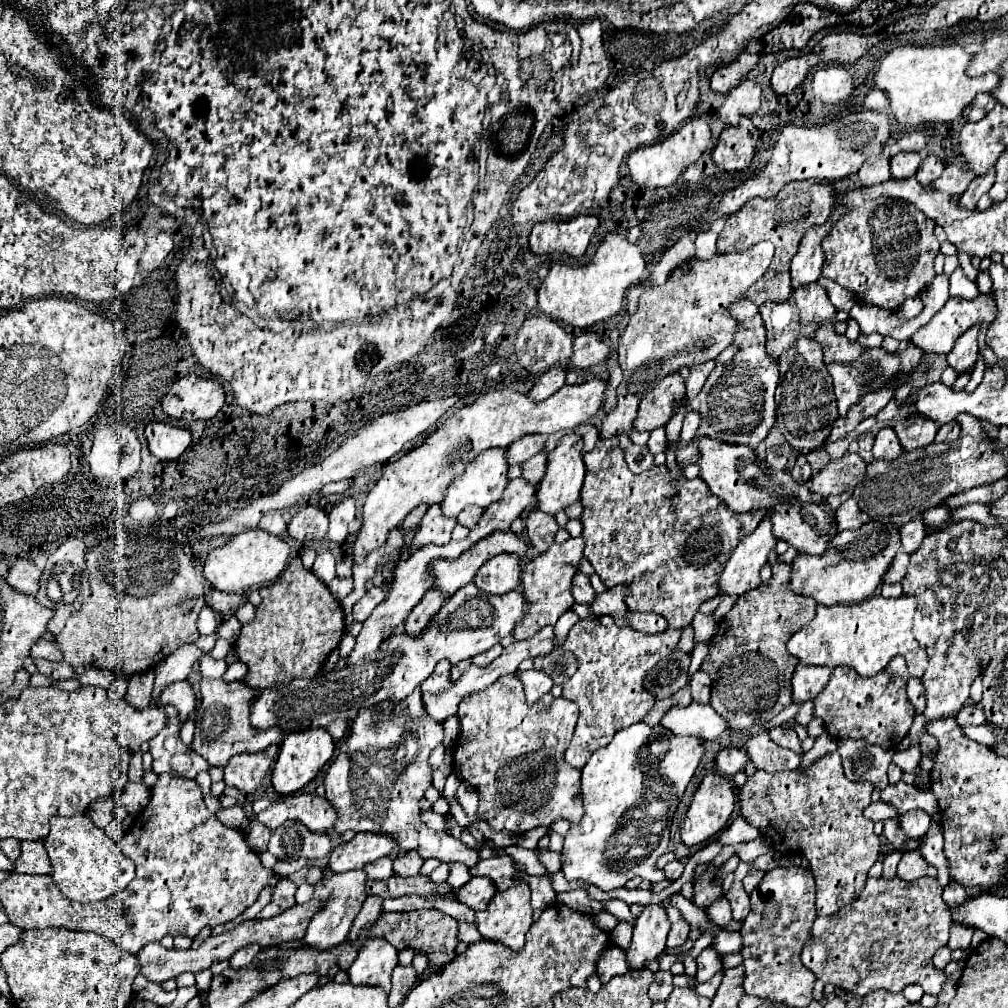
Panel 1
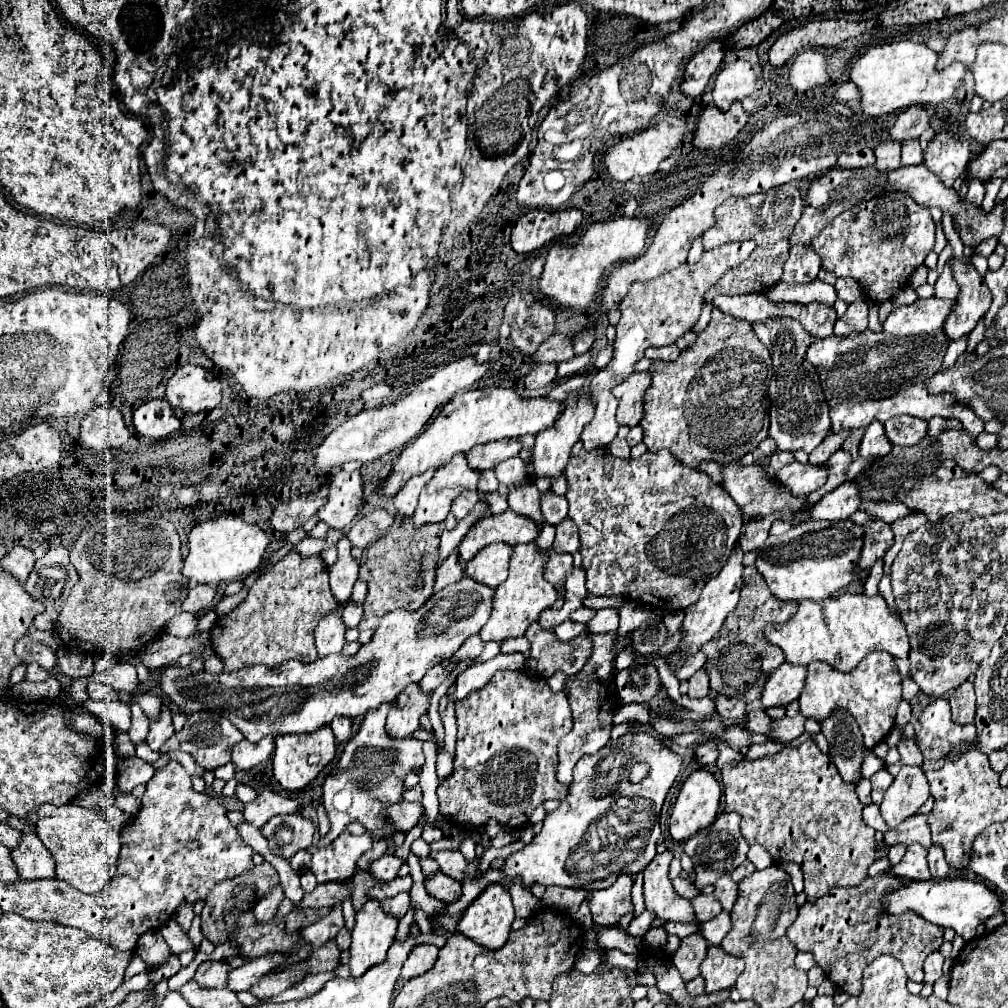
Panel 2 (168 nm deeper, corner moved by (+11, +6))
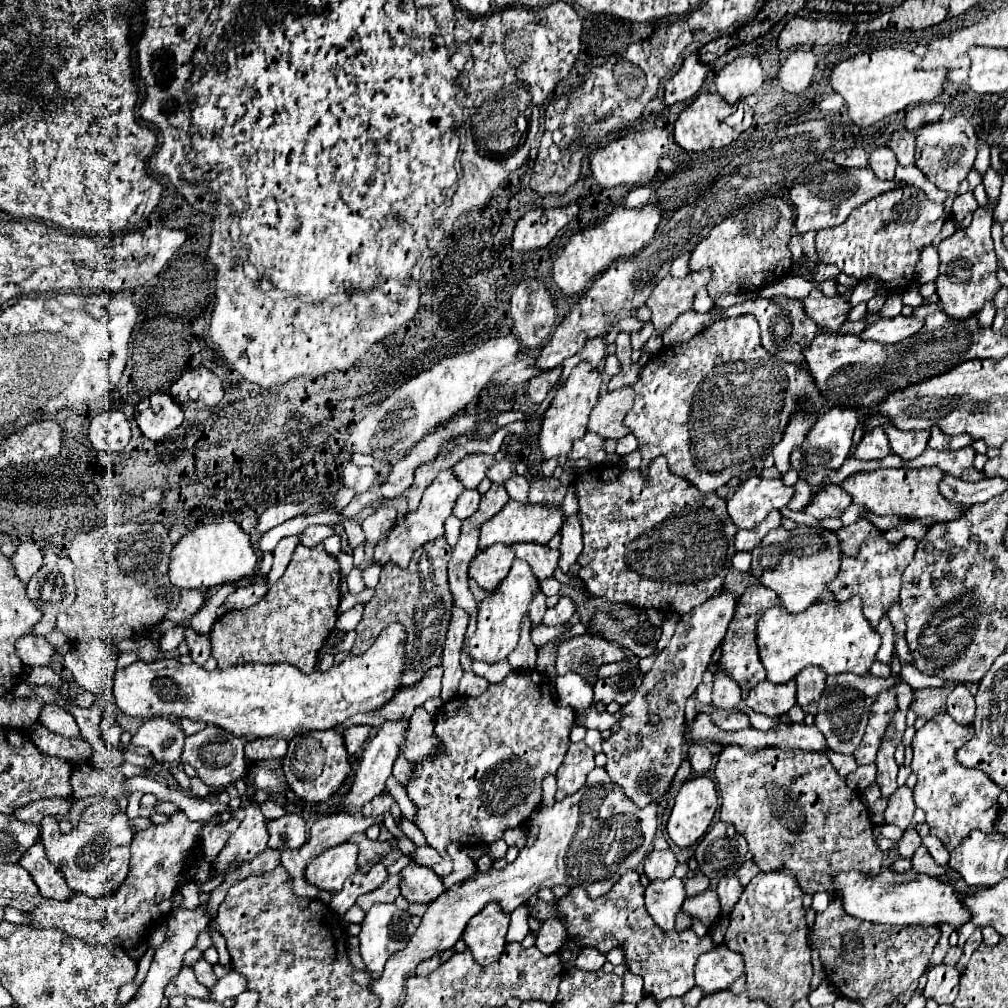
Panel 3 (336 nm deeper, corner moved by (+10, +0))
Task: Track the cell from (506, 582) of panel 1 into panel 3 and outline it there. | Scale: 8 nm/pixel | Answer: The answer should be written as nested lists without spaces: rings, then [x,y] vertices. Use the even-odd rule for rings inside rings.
[[[493,545],[477,553],[473,563],[469,565],[469,577],[477,581],[477,585],[485,591],[495,591],[509,573],[513,565],[513,547],[511,545]]]

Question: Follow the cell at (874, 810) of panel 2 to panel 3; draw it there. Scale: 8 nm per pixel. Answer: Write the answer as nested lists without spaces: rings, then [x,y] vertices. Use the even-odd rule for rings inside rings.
[[[883,825],[883,827],[879,827],[879,833],[881,833],[883,837],[887,837],[887,839],[893,839],[895,845],[899,845],[899,841],[901,841],[901,837],[903,837],[903,829],[899,829],[899,827],[895,827],[895,825]]]

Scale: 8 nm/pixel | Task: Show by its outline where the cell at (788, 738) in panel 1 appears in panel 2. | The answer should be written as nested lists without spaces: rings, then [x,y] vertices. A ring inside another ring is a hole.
[[[754,707],[754,709],[750,709],[748,711],[748,729],[752,731],[752,733],[760,733],[760,735],[770,735],[770,731],[772,731],[772,727],[774,727],[774,719],[772,717],[768,717],[766,713],[764,713],[764,709],[760,709],[760,707]]]

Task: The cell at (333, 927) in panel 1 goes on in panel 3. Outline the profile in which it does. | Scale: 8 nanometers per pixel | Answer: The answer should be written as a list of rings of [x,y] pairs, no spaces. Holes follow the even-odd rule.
[[[229,971],[223,979],[219,979],[211,989],[209,989],[209,999],[223,1003],[225,999],[233,999],[245,991],[245,979],[237,975],[235,971]]]

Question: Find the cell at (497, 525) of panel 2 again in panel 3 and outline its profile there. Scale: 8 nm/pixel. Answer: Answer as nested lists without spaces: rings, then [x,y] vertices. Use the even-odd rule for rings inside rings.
[[[509,501],[493,519],[489,519],[487,523],[481,525],[481,541],[479,541],[479,549],[487,549],[495,543],[503,543],[503,545],[513,545],[513,543],[549,543],[553,539],[555,533],[559,533],[559,529],[565,523],[565,513],[561,507],[551,507],[547,503],[515,503]]]

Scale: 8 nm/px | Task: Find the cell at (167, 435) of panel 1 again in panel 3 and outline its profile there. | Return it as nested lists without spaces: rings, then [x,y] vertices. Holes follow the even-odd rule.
[[[155,393],[149,397],[149,407],[135,413],[135,421],[147,439],[161,439],[183,421],[181,405],[169,393]]]

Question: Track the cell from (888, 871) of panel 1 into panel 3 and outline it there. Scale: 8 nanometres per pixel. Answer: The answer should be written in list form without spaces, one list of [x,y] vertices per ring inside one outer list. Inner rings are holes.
[[[911,823],[907,829],[905,829],[905,835],[901,839],[901,843],[897,845],[901,857],[911,857],[921,845],[921,837],[917,833],[917,823]]]

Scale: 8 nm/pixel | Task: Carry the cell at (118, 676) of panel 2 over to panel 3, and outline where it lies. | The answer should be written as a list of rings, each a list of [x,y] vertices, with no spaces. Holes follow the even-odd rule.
[[[393,623],[367,653],[347,657],[327,673],[313,671],[311,675],[301,675],[297,667],[285,663],[237,665],[209,673],[195,663],[183,665],[167,657],[135,661],[115,671],[113,693],[117,707],[131,717],[177,715],[219,725],[235,737],[289,737],[307,729],[333,729],[357,713],[373,711],[387,703],[401,689],[403,641],[403,627]],[[169,685],[175,689],[175,695],[167,693]]]

